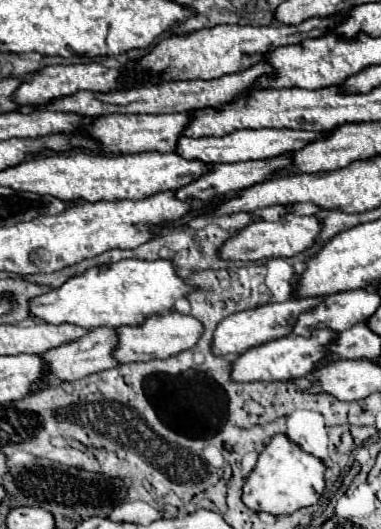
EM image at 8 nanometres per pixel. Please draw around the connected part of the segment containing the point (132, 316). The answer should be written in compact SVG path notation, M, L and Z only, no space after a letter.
M122 259L118 263L92 267L80 275L72 275L64 285L30 299L30 317L42 319L52 325L80 325L84 329L94 329L102 325L140 325L148 315L172 311L174 299L186 297L190 291L192 287L176 275L170 261Z

